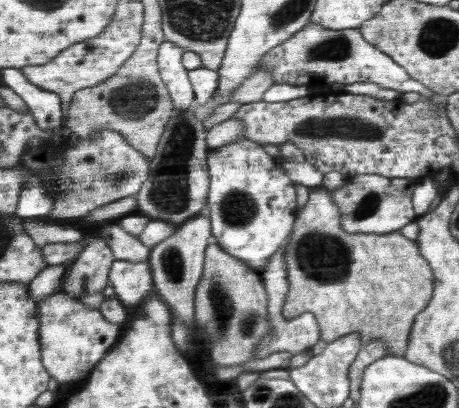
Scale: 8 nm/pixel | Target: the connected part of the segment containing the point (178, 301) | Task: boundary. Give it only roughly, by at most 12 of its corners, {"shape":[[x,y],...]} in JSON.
{"shape":[[207,207],[150,250],[171,339],[193,350],[194,294],[212,241]]}

